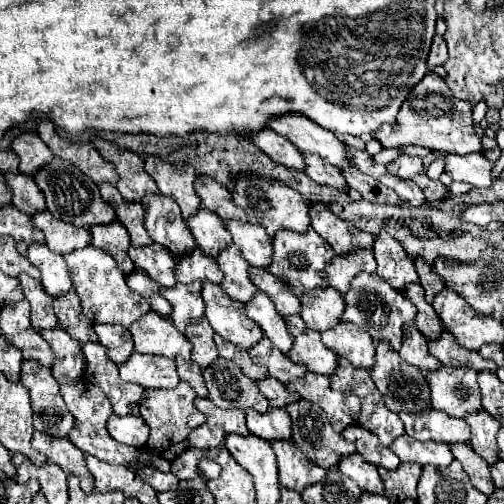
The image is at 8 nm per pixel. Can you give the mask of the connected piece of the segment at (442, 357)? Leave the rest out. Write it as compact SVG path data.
M446 330L442 332L442 338L434 340L428 348L430 348L430 354L436 356L444 366L452 366L452 368L466 366L466 368L474 368L474 370L478 370L478 372L480 372L480 370L496 372L494 362L482 358L478 352L464 350L464 348L456 346L454 336L452 336L452 334L446 334Z

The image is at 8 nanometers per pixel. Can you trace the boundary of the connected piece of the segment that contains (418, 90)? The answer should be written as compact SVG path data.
M428 72L408 94L406 102L402 104L398 112L398 126L392 130L390 126L382 126L378 138L386 148L396 148L404 144L416 144L424 146L430 150L440 150L440 152L454 152L454 154L470 154L470 152L480 152L482 142L472 128L472 118L462 120L458 112L450 112L450 88L446 86L446 80L438 76L436 72Z

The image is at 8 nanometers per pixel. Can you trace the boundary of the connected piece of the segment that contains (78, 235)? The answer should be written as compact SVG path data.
M48 210L34 214L32 222L34 222L34 226L38 226L44 232L48 248L54 254L60 254L60 256L66 256L72 250L86 248L92 242L88 230L70 226L70 224L66 224L62 220L56 220Z

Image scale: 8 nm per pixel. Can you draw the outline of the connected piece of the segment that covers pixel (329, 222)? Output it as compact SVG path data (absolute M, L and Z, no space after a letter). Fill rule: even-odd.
M314 204L310 206L312 228L332 246L336 256L348 256L358 250L370 250L376 236L358 230L356 226L334 216L326 206Z

